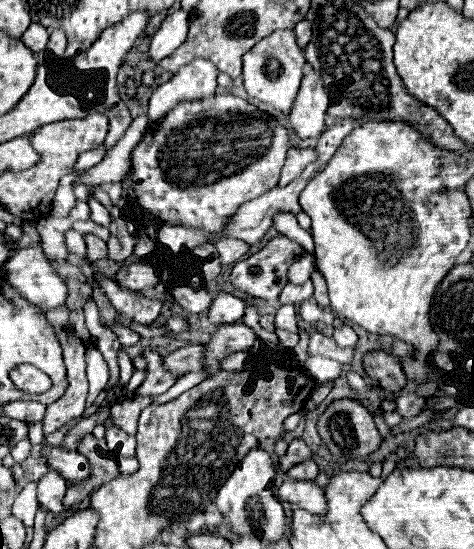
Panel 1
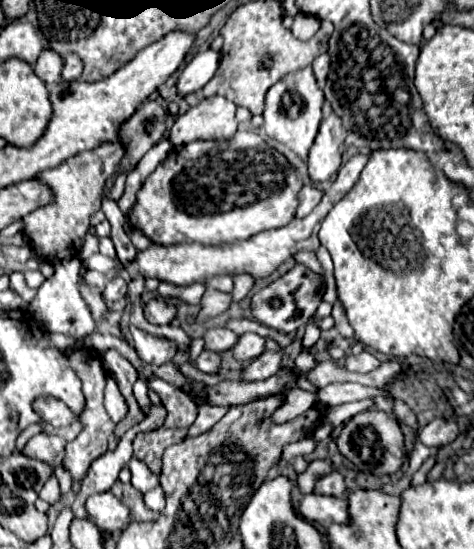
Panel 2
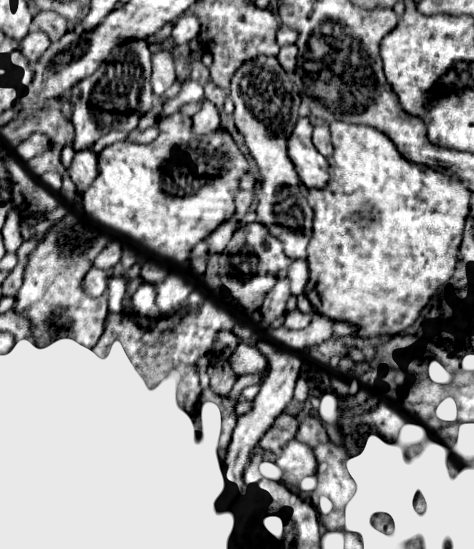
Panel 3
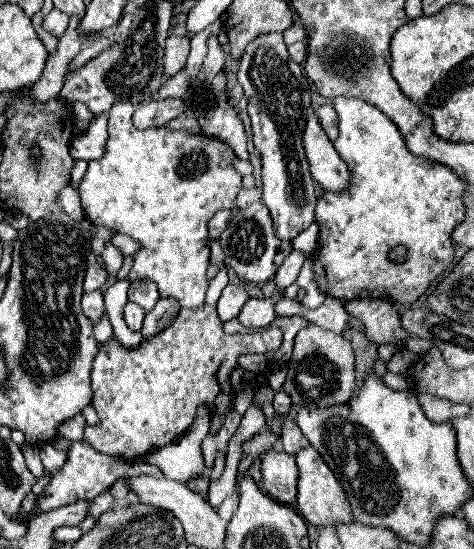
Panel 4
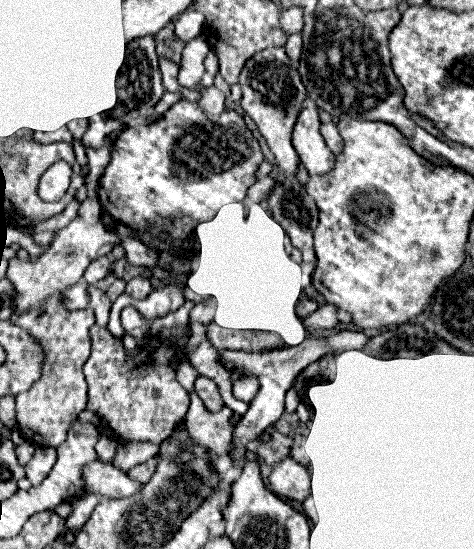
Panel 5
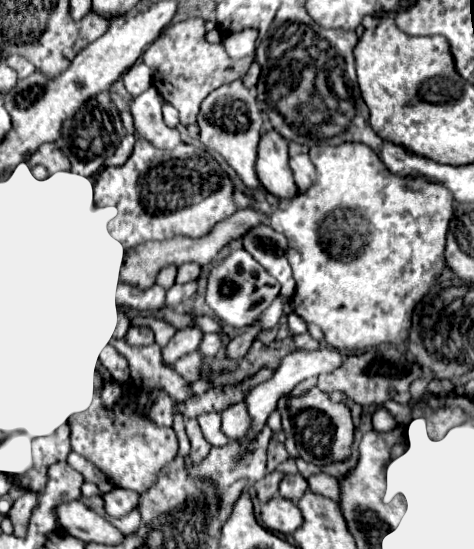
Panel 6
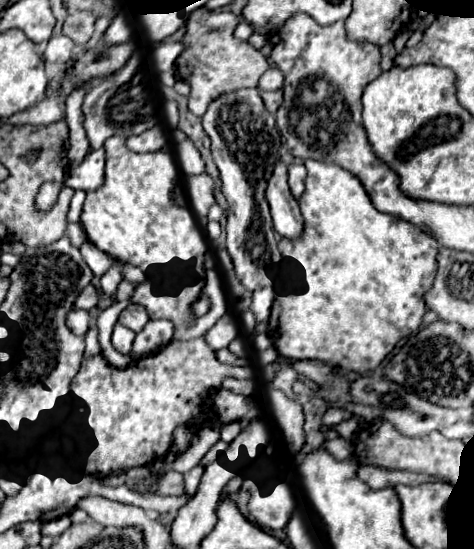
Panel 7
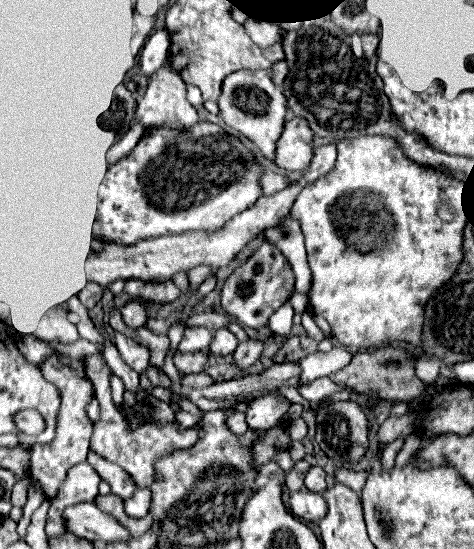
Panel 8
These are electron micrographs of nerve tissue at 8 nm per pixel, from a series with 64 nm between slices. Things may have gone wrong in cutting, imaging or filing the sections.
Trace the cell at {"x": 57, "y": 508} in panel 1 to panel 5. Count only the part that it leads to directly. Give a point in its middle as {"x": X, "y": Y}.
{"x": 82, "y": 509}

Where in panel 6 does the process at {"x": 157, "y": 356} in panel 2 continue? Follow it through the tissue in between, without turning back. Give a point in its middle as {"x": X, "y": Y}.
{"x": 118, "y": 366}

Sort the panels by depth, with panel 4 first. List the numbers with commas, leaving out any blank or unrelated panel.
4, 7, 3, 5, 6, 8, 2, 1

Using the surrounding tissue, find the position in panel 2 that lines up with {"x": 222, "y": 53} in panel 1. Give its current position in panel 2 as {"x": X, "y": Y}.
{"x": 247, "y": 90}

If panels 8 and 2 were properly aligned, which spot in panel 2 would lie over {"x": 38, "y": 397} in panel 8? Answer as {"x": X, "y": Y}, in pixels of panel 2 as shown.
{"x": 58, "y": 386}

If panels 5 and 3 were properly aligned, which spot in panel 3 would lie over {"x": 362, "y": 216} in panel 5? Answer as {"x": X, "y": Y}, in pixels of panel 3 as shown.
{"x": 356, "y": 224}

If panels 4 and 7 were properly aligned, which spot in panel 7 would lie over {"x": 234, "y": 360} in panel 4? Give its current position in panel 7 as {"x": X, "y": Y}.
{"x": 227, "y": 389}

